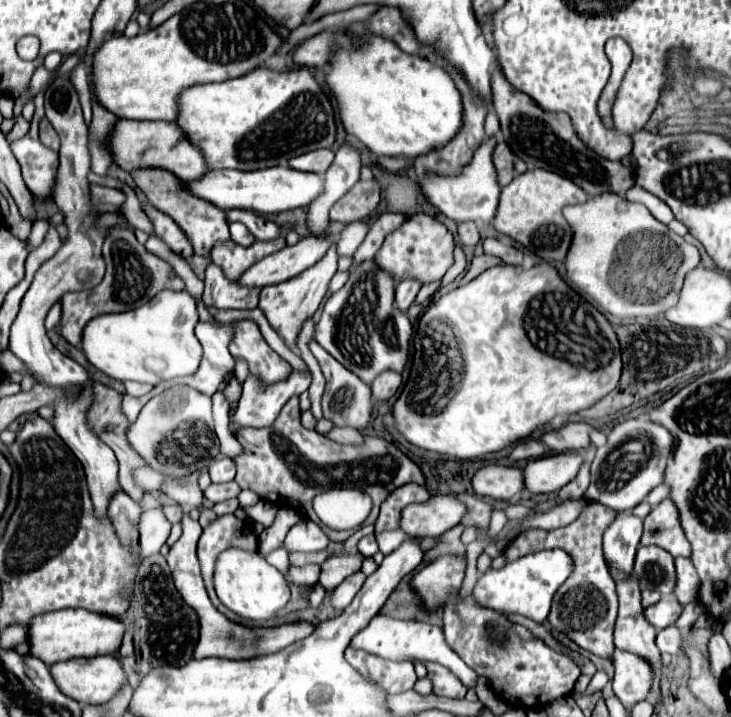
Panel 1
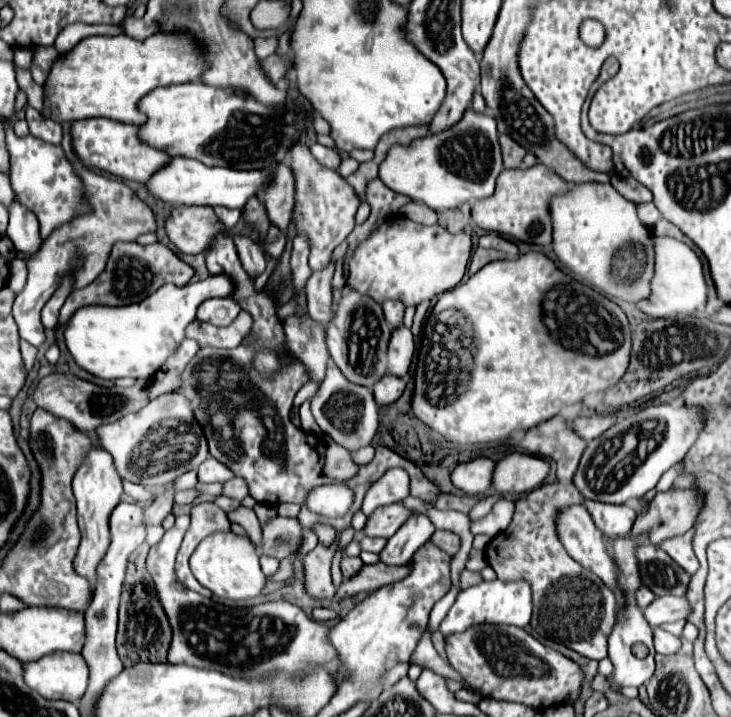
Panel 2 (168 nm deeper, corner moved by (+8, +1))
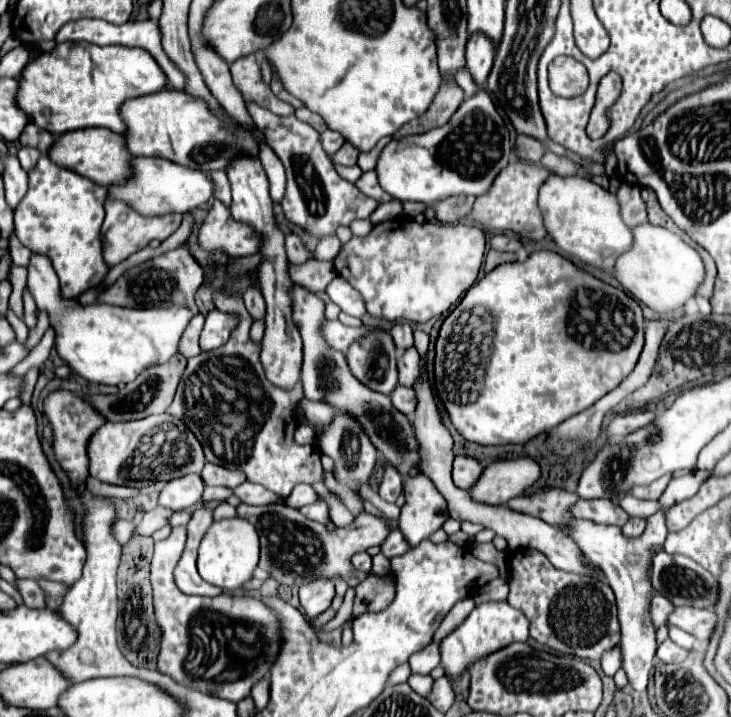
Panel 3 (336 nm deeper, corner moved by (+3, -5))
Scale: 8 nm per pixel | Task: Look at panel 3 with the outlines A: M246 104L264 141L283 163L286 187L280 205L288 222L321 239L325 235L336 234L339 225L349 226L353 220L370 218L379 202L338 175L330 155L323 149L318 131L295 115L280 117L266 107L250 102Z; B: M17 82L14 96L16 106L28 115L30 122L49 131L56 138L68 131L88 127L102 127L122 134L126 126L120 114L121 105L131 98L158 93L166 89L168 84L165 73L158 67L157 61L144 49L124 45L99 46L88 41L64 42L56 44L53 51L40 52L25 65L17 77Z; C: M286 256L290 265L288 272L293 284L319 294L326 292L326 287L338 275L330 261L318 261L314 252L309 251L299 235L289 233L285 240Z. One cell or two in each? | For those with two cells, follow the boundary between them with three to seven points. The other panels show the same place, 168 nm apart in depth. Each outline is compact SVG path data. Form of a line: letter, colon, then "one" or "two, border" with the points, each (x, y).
A: one
B: one
C: two, border (315, 260), (310, 259), (299, 264), (293, 262), (290, 264)

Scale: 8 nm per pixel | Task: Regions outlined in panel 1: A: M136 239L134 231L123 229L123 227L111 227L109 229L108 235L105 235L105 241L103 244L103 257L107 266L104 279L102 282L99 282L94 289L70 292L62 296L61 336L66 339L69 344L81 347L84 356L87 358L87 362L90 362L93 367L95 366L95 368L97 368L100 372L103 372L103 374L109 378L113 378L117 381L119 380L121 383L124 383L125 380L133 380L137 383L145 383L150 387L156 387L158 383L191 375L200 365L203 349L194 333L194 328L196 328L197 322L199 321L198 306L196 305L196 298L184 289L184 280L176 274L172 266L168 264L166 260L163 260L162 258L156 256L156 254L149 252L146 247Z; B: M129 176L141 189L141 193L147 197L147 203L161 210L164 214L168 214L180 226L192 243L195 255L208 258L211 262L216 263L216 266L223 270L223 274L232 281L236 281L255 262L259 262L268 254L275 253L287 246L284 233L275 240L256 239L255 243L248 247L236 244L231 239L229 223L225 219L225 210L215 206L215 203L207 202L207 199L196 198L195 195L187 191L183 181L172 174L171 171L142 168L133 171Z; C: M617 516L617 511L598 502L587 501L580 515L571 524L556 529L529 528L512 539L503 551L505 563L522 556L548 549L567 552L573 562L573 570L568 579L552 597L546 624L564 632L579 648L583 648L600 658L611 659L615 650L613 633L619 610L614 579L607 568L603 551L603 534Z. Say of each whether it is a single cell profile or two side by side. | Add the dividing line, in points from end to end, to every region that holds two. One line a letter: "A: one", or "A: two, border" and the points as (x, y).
A: two, border (185, 289), (161, 289), (149, 300), (133, 309), (96, 315), (83, 328), (79, 345)
B: two, border (230, 239), (219, 240), (209, 253), (210, 259)
C: one

